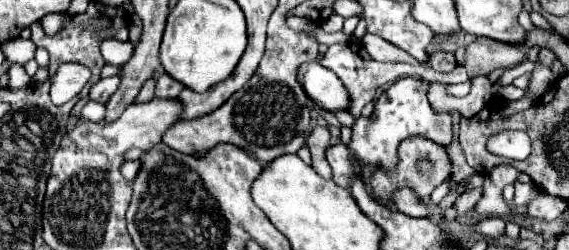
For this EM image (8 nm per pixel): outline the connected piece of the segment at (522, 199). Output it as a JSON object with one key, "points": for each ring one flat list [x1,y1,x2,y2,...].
{"points":[[516,183,516,195,514,195,514,203,516,205,528,205,534,197,538,195,538,189,536,185,532,183]]}

